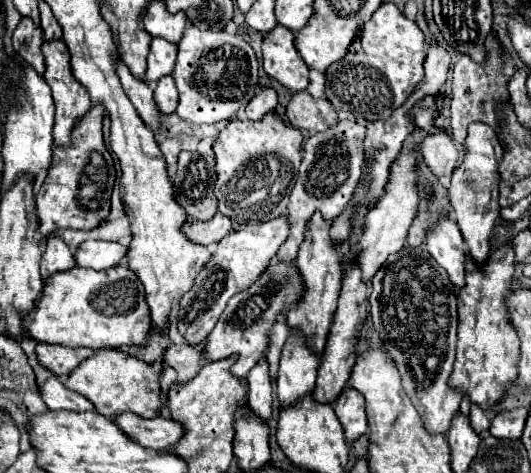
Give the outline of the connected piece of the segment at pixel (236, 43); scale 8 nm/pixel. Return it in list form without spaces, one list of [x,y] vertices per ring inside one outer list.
[[[188,23],[182,41],[178,43],[178,59],[172,71],[180,103],[176,115],[184,121],[202,125],[218,123],[236,115],[258,91],[258,61],[252,47],[226,31],[198,31]]]

